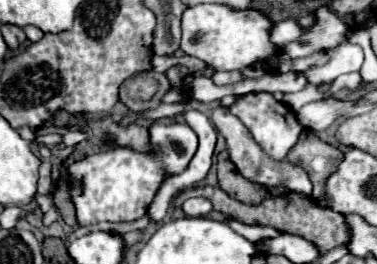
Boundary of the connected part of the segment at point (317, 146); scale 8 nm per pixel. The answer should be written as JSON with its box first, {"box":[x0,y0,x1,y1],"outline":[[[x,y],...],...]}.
{"box":[286,128,342,206],"outline":[[[304,128],[300,134],[300,140],[292,146],[286,158],[290,162],[298,162],[308,172],[314,184],[312,196],[316,200],[324,200],[330,206],[332,198],[326,194],[324,188],[326,188],[328,176],[336,170],[338,162],[342,160],[342,152],[332,144],[320,140],[310,128]]]}

